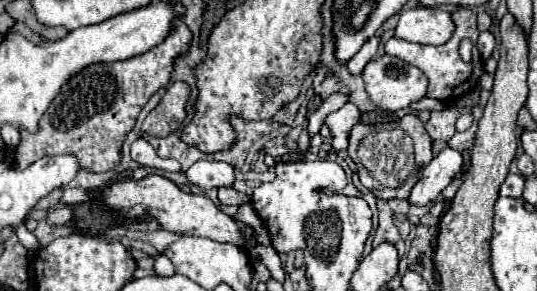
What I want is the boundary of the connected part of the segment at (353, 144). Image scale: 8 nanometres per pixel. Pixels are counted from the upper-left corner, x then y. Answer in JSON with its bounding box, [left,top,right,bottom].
[347,123,369,163]

